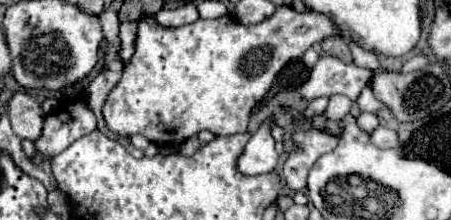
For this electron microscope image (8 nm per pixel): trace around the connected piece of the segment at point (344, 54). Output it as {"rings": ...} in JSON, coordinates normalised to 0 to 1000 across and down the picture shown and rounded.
{"rings":[[[736,159],[736,168],[723,168],[714,195],[710,195],[714,232],[723,232],[727,250],[741,250],[767,286],[780,286],[780,250],[776,250],[776,223],[772,223],[772,186],[754,159]]]}

